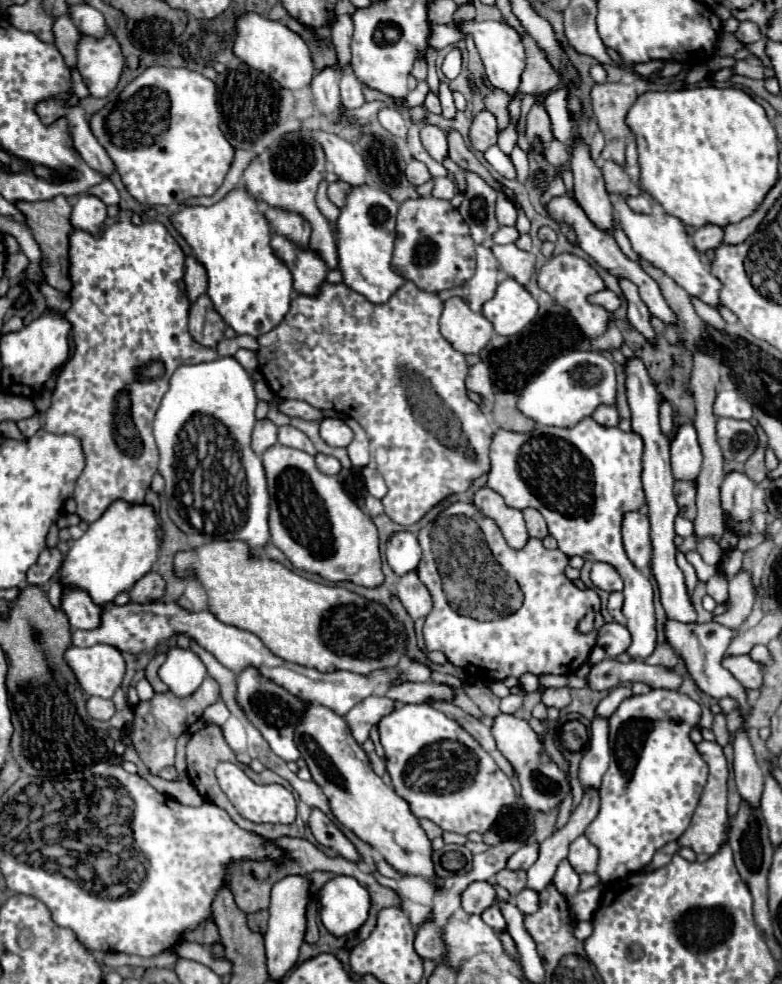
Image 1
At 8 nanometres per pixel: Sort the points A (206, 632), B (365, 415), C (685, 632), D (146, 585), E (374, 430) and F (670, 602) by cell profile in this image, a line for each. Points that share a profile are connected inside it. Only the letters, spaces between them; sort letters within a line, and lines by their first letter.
A
B E
C
D
F

